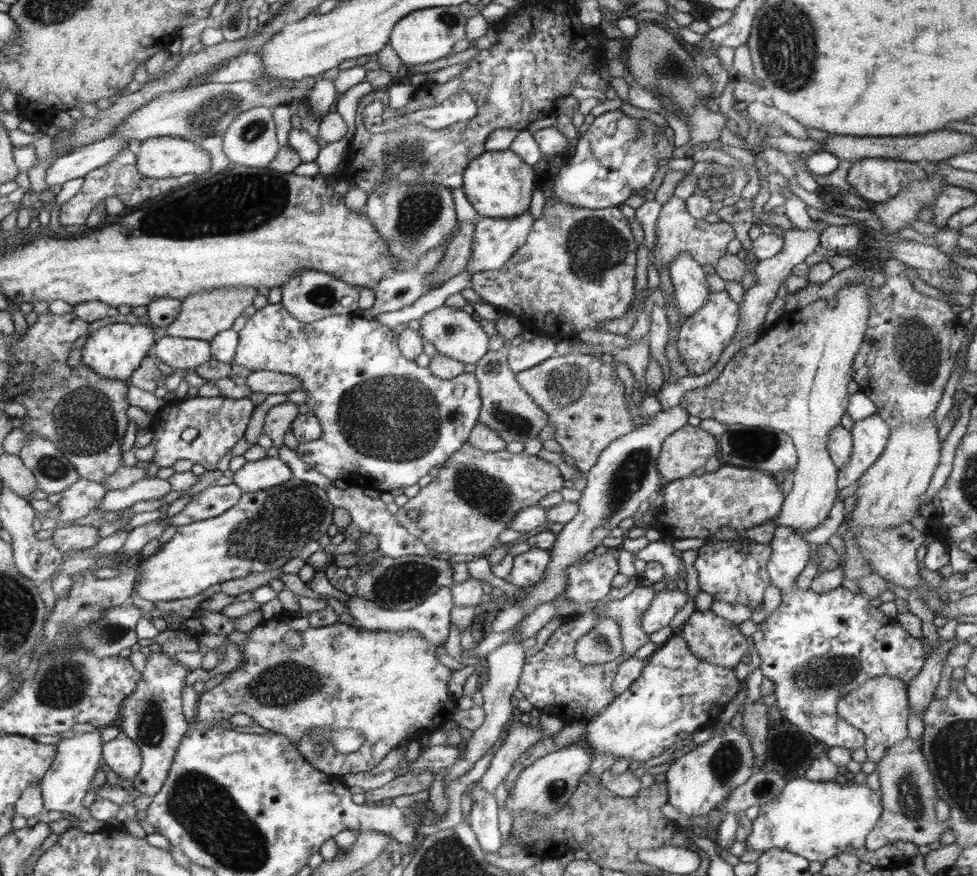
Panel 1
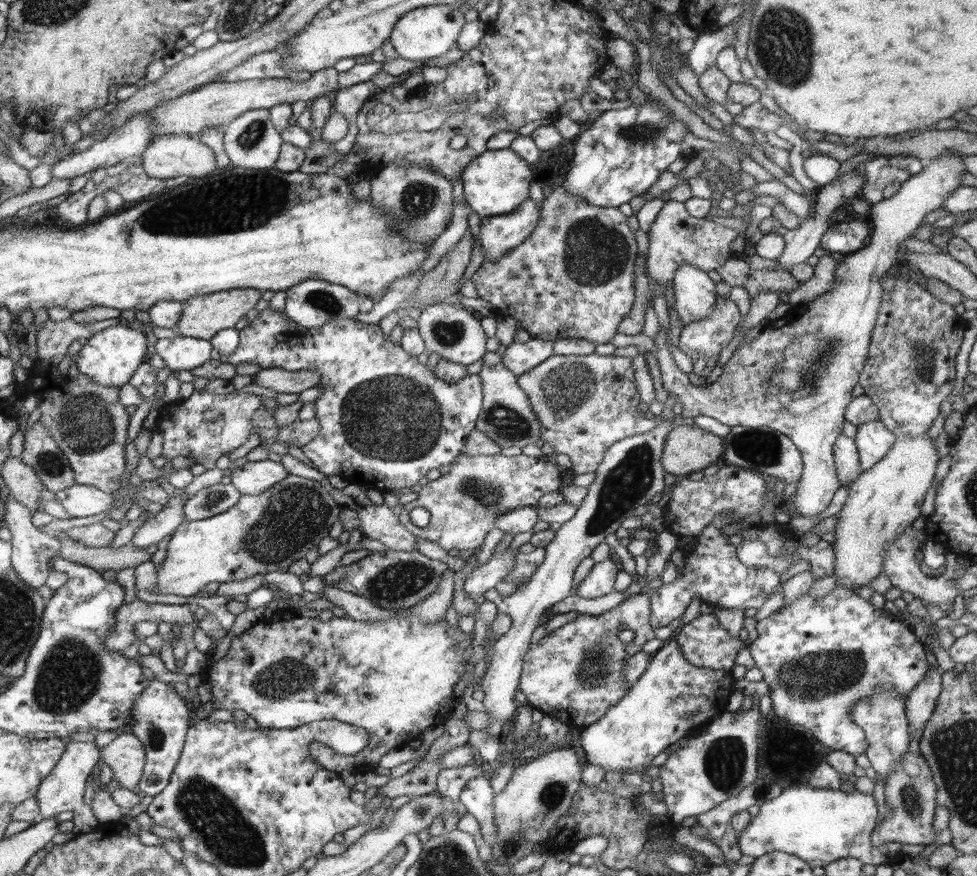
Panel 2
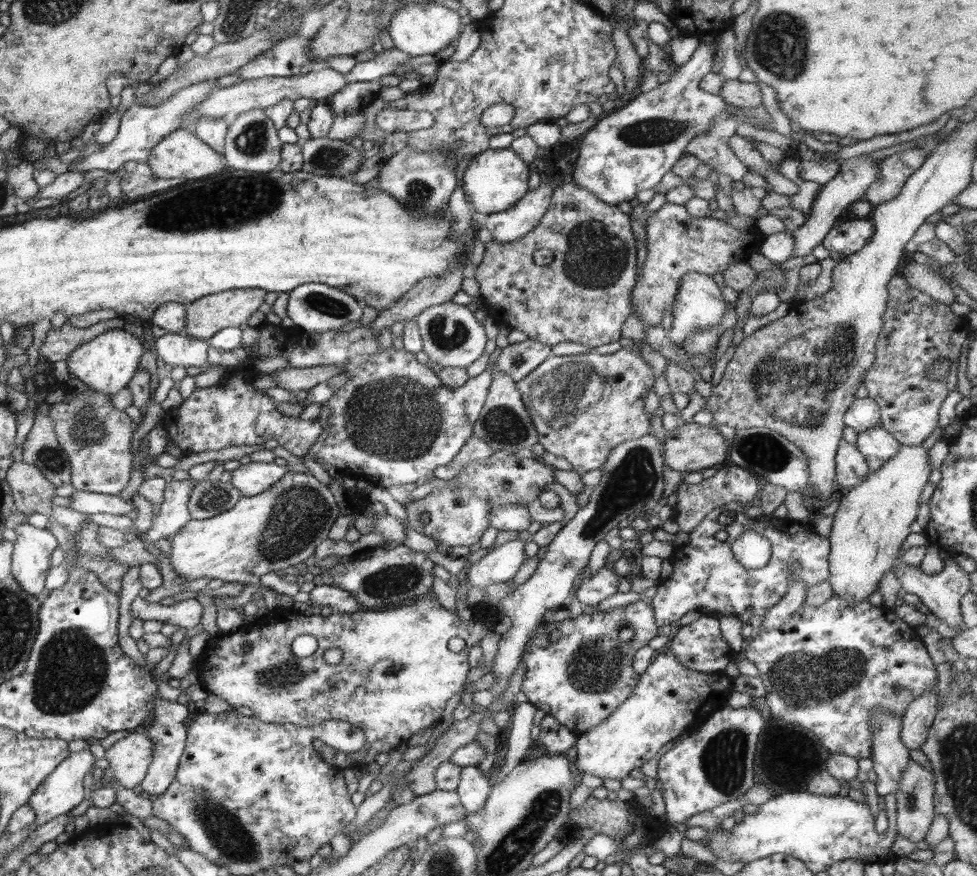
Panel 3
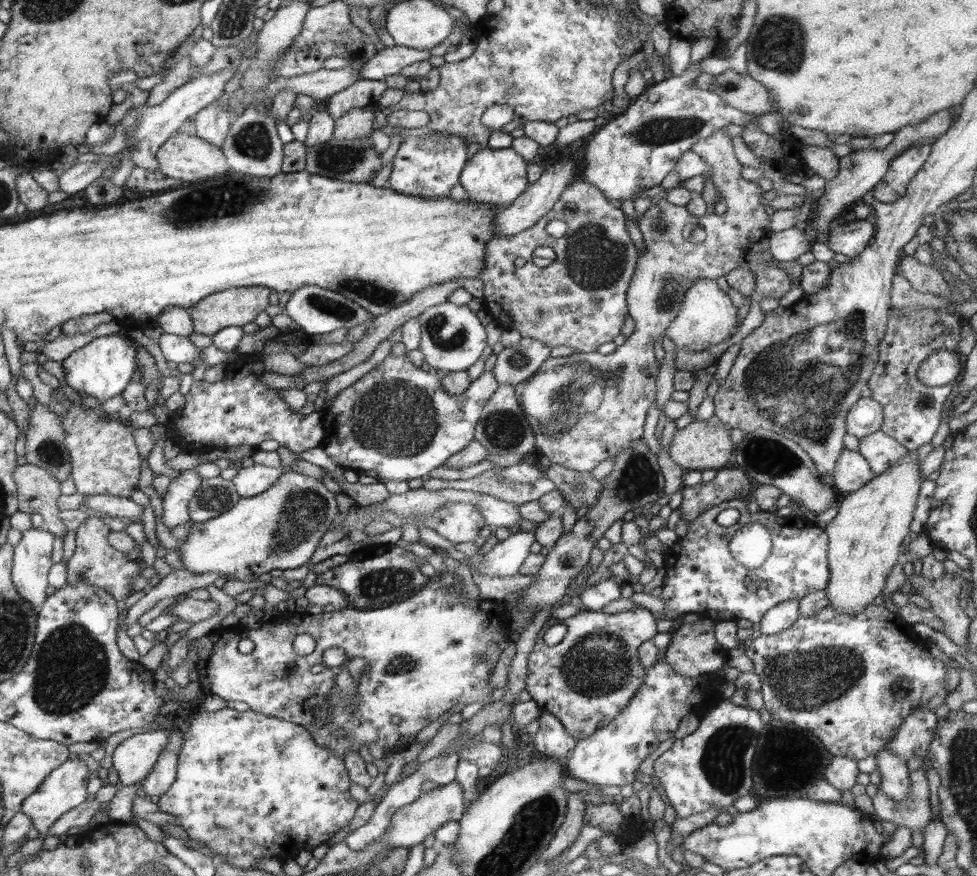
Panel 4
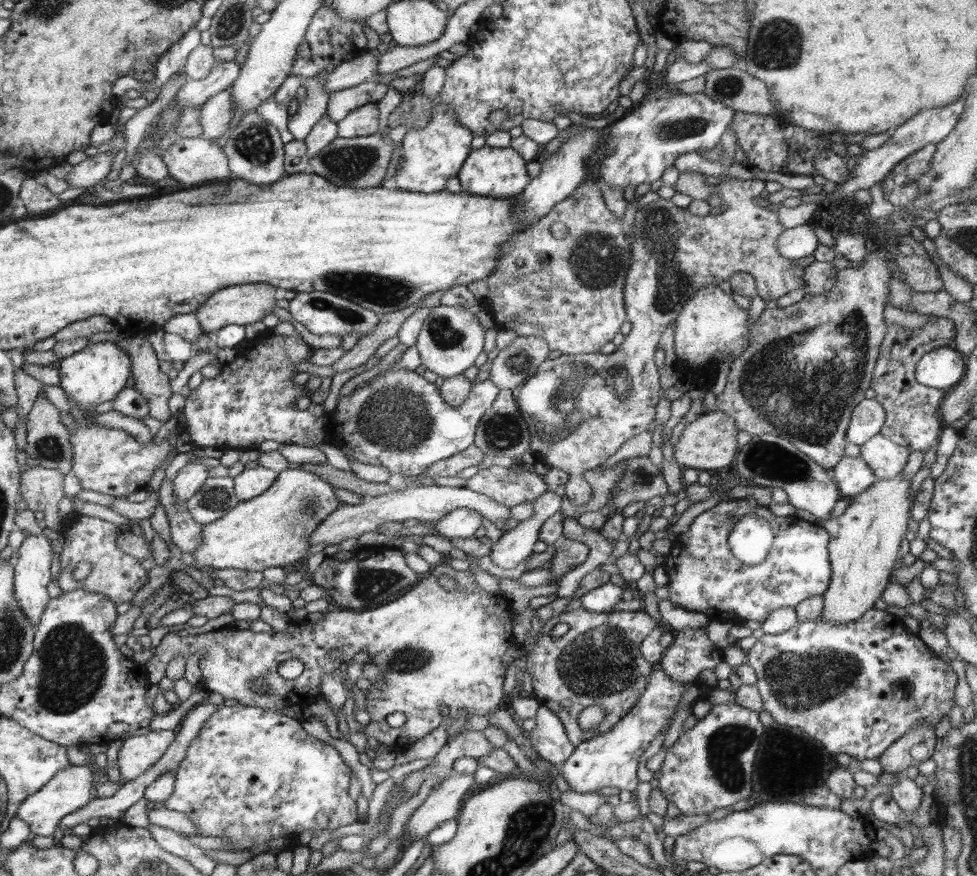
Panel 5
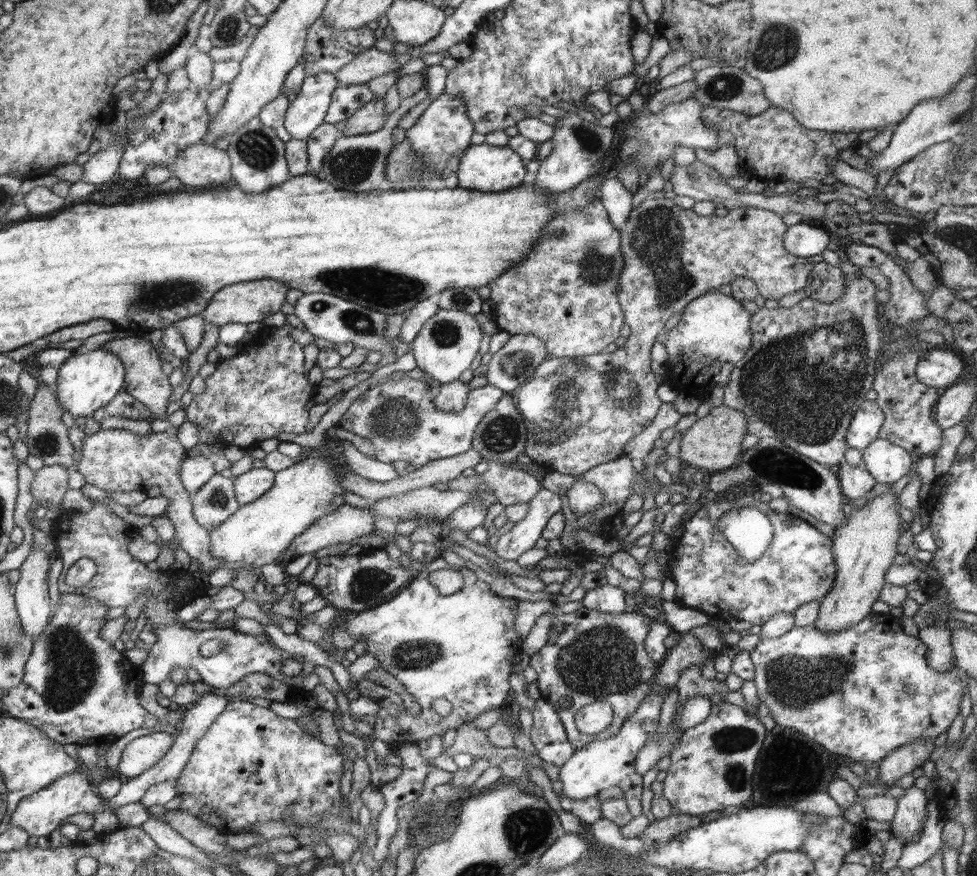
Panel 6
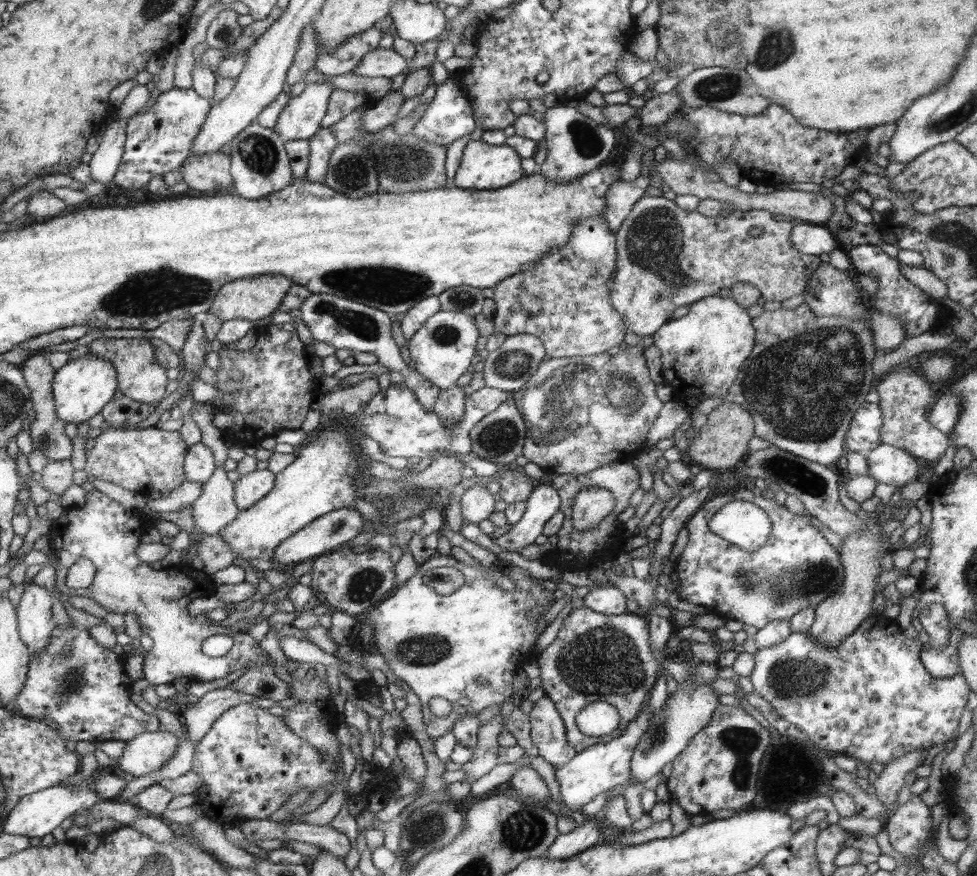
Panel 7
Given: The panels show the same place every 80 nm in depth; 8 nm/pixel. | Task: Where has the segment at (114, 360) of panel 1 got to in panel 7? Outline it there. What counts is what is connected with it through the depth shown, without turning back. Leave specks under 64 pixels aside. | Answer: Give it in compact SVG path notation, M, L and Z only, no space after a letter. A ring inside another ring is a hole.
M86 354L71 359L66 366L55 371L51 387L56 416L65 424L72 422L78 425L100 414L114 398L118 388L118 372L114 364L110 364L104 357Z

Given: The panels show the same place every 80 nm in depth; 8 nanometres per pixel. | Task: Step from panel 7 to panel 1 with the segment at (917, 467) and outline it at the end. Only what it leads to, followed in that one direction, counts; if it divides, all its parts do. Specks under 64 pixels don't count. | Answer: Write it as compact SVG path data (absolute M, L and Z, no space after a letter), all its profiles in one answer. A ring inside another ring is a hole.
M874 414L862 420L853 421L851 437L853 438L853 451L850 462L838 468L838 489L844 489L854 484L882 456L892 429L881 416Z

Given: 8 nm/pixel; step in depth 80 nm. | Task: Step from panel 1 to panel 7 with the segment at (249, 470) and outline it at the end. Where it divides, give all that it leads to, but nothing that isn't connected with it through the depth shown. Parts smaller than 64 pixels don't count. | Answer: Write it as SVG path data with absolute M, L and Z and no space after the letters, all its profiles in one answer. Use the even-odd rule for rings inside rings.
M270 469L259 470L240 475L235 482L234 501L240 511L256 505L264 496L269 495L276 486L276 474Z

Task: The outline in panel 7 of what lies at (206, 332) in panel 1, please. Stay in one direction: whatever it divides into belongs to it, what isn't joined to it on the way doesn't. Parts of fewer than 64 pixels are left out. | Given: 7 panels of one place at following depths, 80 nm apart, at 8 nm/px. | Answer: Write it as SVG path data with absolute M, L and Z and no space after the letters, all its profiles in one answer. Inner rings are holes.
M258 275L249 279L234 280L233 283L225 284L225 287L217 293L217 297L213 300L213 306L208 311L223 321L234 319L257 321L276 312L292 286L293 282L290 281L290 277L284 275Z

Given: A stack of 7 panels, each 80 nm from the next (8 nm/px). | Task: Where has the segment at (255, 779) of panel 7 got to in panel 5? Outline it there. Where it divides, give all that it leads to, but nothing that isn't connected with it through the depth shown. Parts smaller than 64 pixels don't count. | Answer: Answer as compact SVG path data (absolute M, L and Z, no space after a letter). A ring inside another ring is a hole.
M238 703L235 706L226 706L222 704L219 709L212 714L199 730L199 735L195 738L187 748L184 760L181 760L180 767L176 770L177 782L176 790L173 795L165 801L165 807L176 812L183 812L195 824L199 835L201 836L219 836L228 837L232 840L233 845L230 851L240 852L248 850L256 844L269 843L276 839L290 840L294 843L294 848L307 840L302 840L299 836L305 830L314 830L311 838L318 835L320 830L324 828L340 828L346 824L356 822L356 802L352 798L348 798L348 782L350 782L350 766L344 764L344 760L340 758L338 751L331 745L316 739L314 736L306 733L301 725L301 721L284 715L282 712L274 712L269 709L263 709L255 706L248 706Z

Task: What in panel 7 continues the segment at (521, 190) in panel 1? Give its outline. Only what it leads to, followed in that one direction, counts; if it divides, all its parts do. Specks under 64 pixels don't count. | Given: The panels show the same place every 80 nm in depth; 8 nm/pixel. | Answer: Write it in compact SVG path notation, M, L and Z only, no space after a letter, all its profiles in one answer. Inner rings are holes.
M470 140L464 147L461 163L453 181L456 187L467 190L504 188L526 176L520 167L520 161L521 157L510 146L493 146L478 140Z

